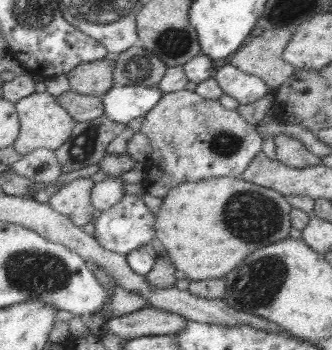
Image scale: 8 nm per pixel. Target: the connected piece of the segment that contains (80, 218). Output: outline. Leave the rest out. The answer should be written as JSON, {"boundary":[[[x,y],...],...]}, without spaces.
{"boundary":[[[92,178],[75,179],[53,194],[49,203],[79,226],[88,225],[98,210],[92,201],[95,184]]]}

